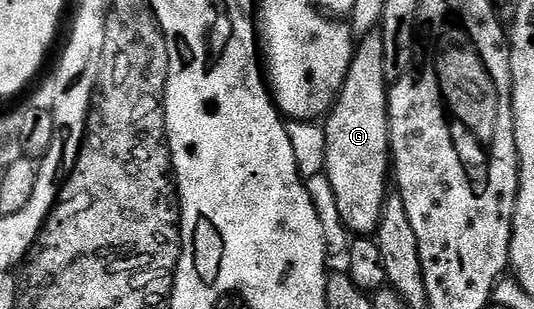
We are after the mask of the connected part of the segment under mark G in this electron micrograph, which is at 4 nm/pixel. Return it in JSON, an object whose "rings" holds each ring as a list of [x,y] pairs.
{"rings":[[[372,29],[361,43],[359,40],[355,44],[346,81],[323,124],[326,133],[326,161],[323,172],[328,175],[330,185],[333,186],[341,221],[356,237],[368,237],[375,232],[384,212],[385,198],[390,191],[390,81],[384,75],[385,69],[384,37],[379,30]]]}

